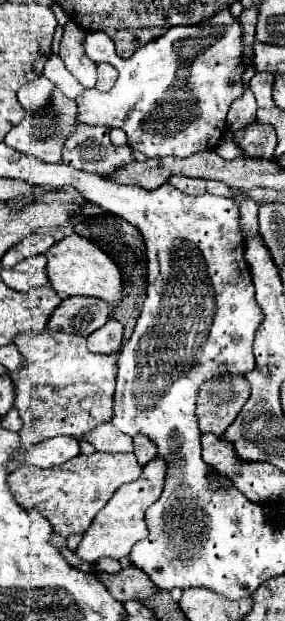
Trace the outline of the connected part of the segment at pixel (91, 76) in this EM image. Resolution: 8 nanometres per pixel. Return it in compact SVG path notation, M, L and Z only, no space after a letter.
M68 20L68 24L64 26L64 38L60 42L60 58L64 60L68 72L84 86L84 88L94 88L96 84L96 64L86 58L84 48L82 48L82 40L84 40L84 30L74 24L72 20Z

